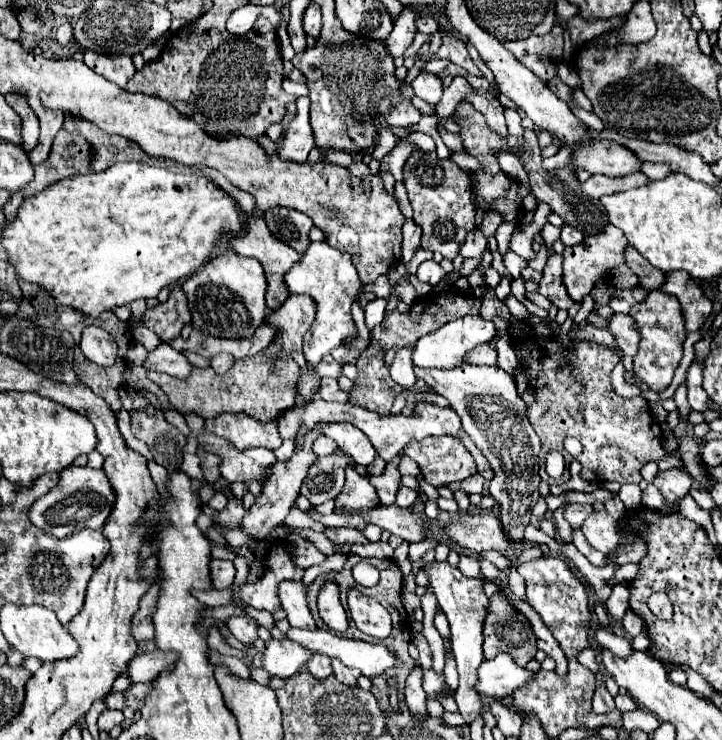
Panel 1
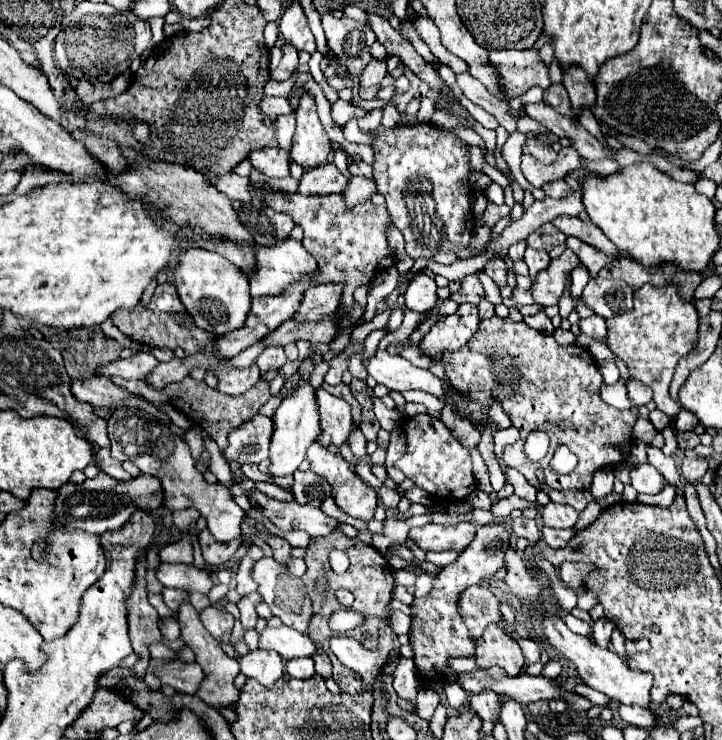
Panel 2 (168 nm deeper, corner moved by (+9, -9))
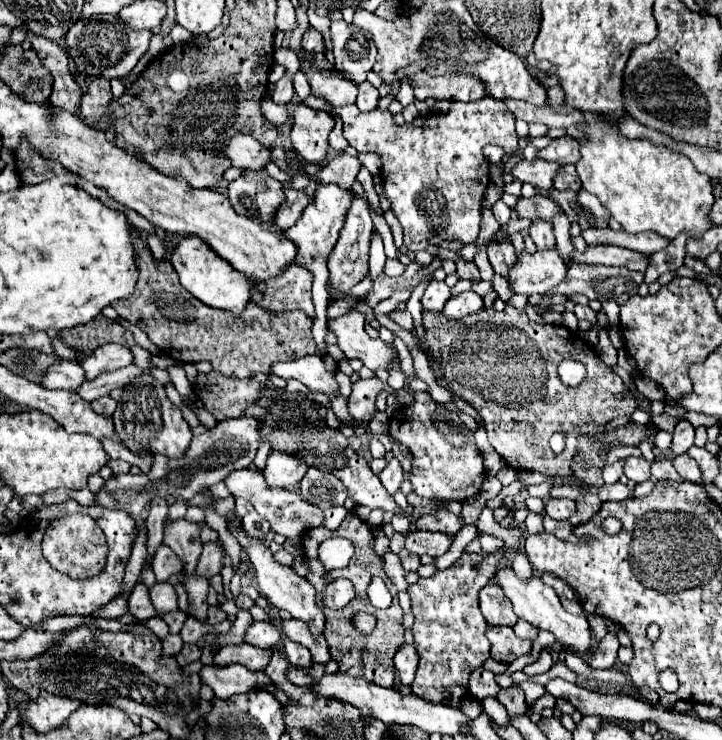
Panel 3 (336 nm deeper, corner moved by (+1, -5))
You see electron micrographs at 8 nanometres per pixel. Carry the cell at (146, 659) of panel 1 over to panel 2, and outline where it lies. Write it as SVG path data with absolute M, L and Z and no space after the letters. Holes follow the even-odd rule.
M169 662L167 666L157 670L157 676L163 684L173 686L177 692L183 694L195 694L199 684L203 682L203 670L197 662L185 664L185 662Z

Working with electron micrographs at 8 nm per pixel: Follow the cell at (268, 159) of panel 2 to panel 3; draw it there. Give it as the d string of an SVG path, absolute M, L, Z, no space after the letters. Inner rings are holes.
M243 134L233 136L225 146L225 154L231 158L231 164L243 170L263 170L271 162L271 150L273 148L267 148Z

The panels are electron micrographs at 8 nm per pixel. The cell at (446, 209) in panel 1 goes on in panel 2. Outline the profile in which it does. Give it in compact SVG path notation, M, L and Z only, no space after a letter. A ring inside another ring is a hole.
M433 124L377 128L369 134L373 136L377 192L385 196L389 216L403 232L407 254L417 260L431 258L439 250L467 248L473 236L473 210L467 196L471 192L467 142Z

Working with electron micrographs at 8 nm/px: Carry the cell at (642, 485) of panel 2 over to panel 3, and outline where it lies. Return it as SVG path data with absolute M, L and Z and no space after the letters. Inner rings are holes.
M627 458L623 472L635 484L647 482L651 478L651 462L647 462L645 458Z

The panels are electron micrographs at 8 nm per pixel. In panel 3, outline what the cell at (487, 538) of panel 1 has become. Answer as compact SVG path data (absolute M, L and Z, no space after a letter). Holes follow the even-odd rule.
M417 530L405 536L405 548L411 554L429 554L433 558L443 556L451 546L451 538L445 532L431 532L431 530Z

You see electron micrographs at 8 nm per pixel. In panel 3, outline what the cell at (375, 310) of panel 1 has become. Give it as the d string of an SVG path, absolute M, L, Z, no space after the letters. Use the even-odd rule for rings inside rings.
M373 234L373 240L371 240L371 252L369 252L369 276L371 280L375 280L381 272L383 272L383 266L385 266L385 252L383 252L383 242L381 242L381 236L379 234Z

